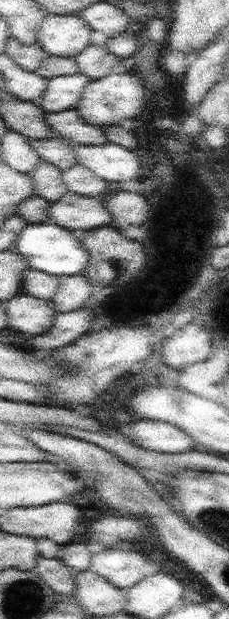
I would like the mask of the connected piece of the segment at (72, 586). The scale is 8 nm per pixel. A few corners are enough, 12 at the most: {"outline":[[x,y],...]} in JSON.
{"outline":[[38,557],[34,571],[56,593],[70,597],[76,575],[60,557]]}

